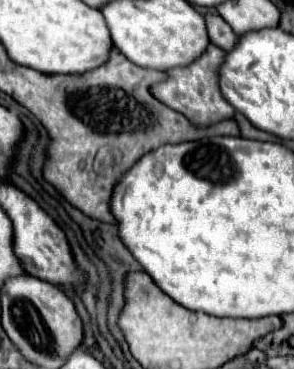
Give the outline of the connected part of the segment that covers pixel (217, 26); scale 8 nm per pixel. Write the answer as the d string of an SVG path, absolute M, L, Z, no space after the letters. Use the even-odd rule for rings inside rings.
M204 16L206 18L206 26L208 26L208 34L210 34L210 42L212 44L220 44L220 48L224 48L226 52L230 52L236 42L238 42L238 34L220 18L220 16Z

